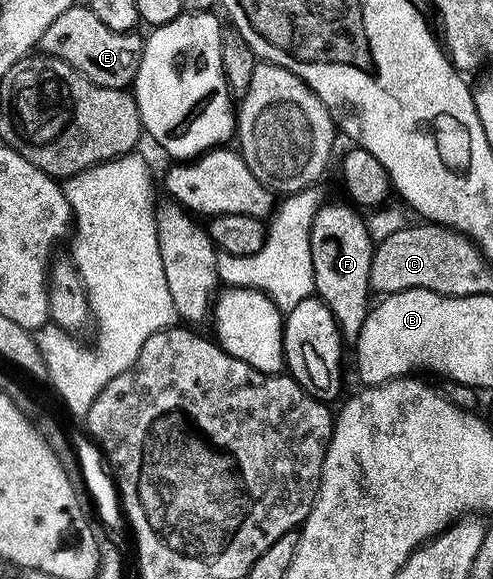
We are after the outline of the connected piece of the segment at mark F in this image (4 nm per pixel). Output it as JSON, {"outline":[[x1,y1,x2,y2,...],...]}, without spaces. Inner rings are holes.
{"outline":[[330,204,319,209,314,219,313,238,324,237,324,247,320,245,315,248,315,294,337,319,343,340,356,343,372,303,370,297,372,298,376,240,374,241,365,221,353,206]]}

